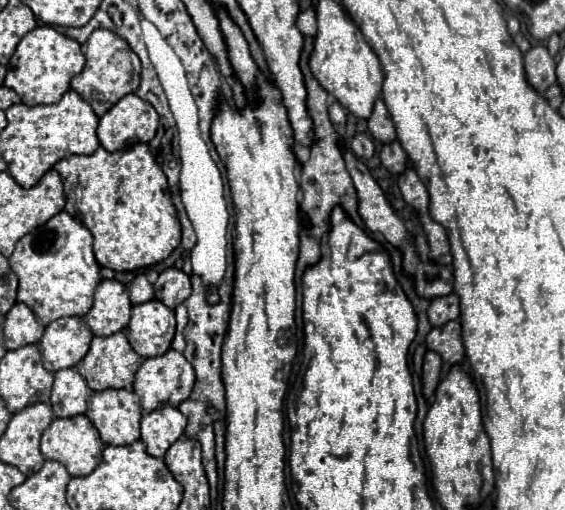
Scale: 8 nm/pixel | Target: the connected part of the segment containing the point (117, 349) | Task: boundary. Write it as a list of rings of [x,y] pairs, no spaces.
[[[118,332],[118,334],[112,334],[108,338],[94,336],[88,354],[78,362],[76,370],[88,382],[88,386],[96,392],[106,390],[106,388],[126,388],[126,390],[130,390],[132,382],[134,382],[134,374],[140,368],[140,364],[142,364],[142,358],[132,350],[126,334]]]

